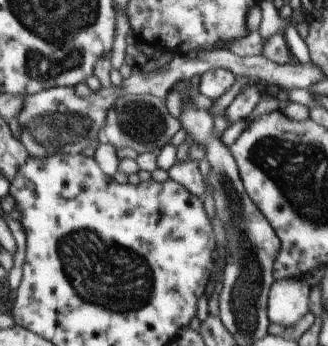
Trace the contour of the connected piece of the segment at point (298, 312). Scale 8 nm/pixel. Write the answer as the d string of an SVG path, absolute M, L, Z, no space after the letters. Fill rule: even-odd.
M305 279L276 280L270 286L267 298L269 322L280 326L294 326L310 312L311 286Z

